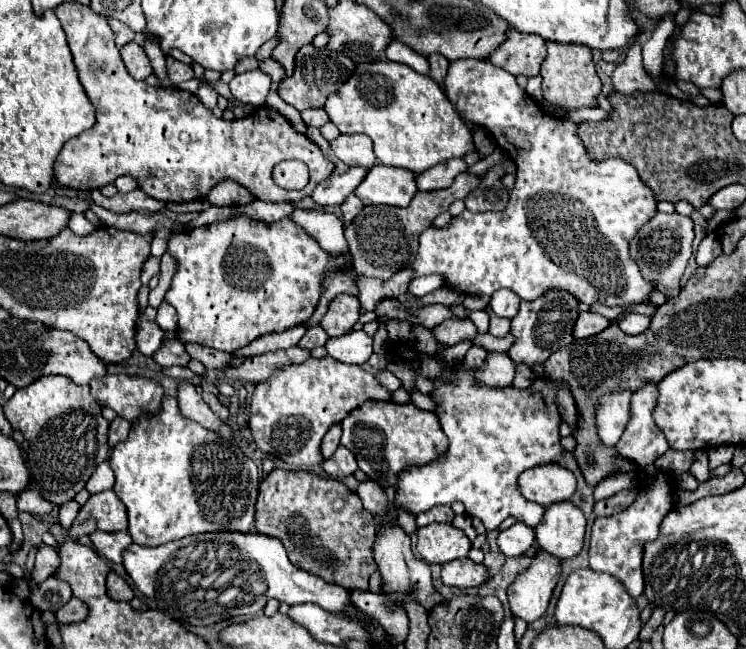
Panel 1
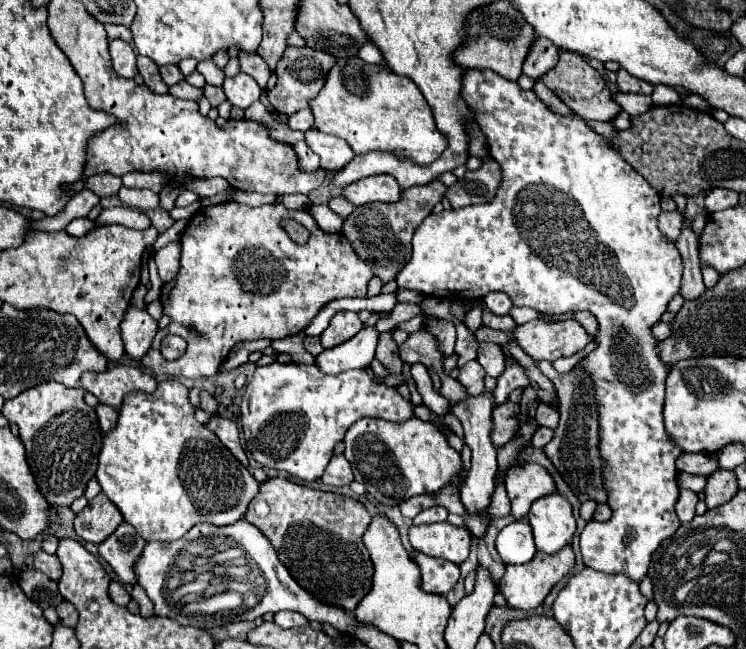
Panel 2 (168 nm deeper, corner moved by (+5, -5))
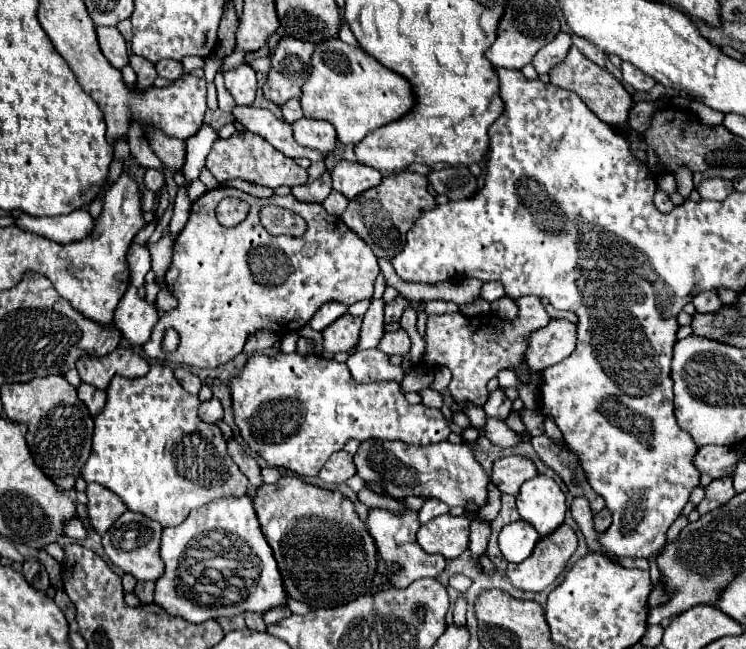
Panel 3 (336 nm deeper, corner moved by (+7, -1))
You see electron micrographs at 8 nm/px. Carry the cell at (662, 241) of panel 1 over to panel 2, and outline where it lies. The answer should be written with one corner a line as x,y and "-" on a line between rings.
673,211
673,213
661,213
659,215
659,231
669,243
677,243
683,227
683,215

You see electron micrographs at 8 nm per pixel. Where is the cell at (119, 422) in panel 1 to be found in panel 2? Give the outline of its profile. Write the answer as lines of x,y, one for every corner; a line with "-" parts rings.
97,405
97,417
99,417
99,423
101,423
101,429
103,429
103,435
107,435
111,429
115,429
115,423
119,419
117,411
113,407
107,407
107,405

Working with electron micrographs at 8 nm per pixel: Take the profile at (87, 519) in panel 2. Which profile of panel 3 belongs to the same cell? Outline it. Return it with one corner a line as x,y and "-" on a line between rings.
99,483
87,485
87,509
89,509
89,521
95,527
97,533
105,533
125,511
125,503
109,489
105,489

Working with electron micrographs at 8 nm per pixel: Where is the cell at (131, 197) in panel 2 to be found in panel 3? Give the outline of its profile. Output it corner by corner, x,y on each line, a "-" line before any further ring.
147,169
147,175
145,175
145,185
153,191
159,191
165,183
165,175
159,171
159,169

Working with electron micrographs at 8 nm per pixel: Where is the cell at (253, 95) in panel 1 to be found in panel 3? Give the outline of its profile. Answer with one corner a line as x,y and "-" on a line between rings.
245,63
225,71
225,87
229,89
237,105
251,105
255,101
257,91
255,71

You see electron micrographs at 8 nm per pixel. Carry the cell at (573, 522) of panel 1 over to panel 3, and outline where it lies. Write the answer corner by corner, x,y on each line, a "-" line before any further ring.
535,475
525,481
517,495
521,519
529,521
541,537
555,531
565,517
565,495
559,485
547,475

